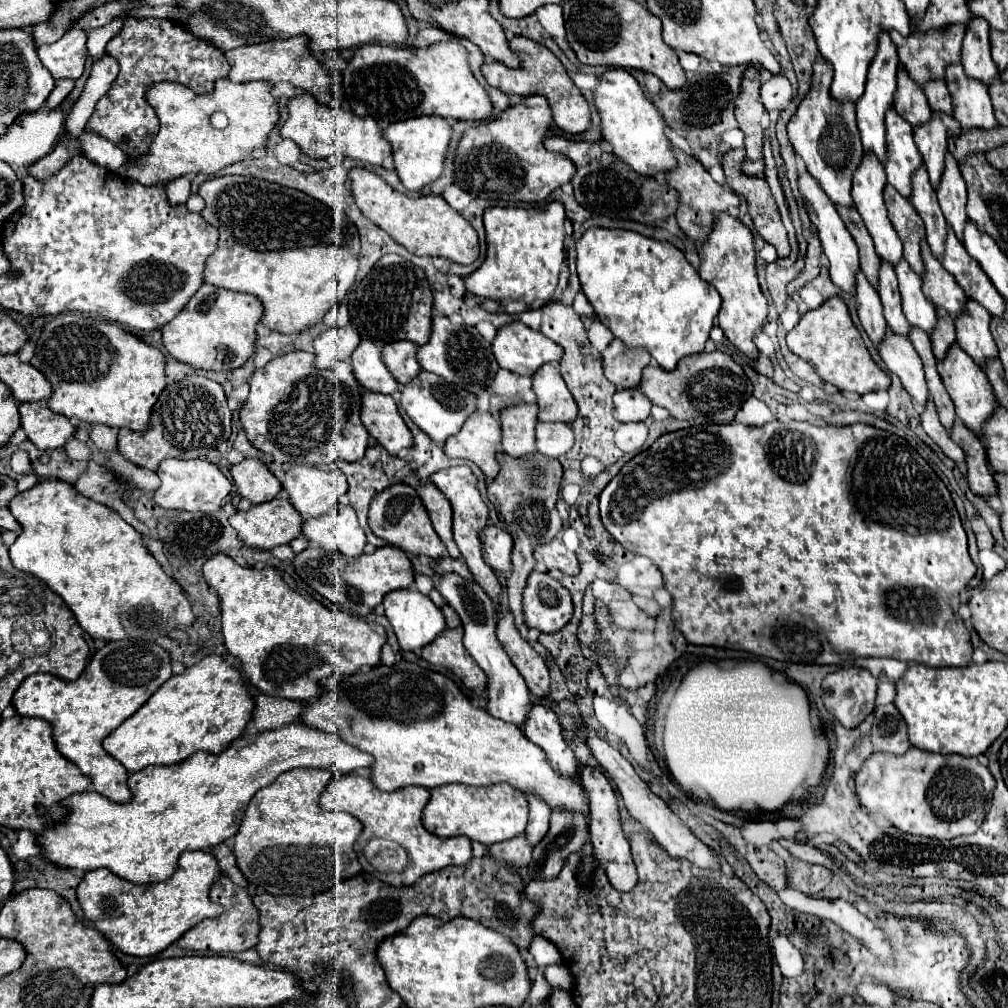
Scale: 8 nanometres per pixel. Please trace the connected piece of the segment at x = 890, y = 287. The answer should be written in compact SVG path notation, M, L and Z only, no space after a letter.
M882 260L880 264L880 272L878 272L878 294L884 306L884 318L888 322L888 326L892 328L892 332L896 334L904 334L908 336L908 320L902 312L902 300L900 300L900 292L898 292L898 282L896 282L896 274L894 274L894 266L886 260Z

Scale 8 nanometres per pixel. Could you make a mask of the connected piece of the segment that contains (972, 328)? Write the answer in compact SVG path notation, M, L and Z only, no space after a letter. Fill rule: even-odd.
M968 298L966 314L962 314L962 318L954 320L956 342L980 366L984 366L988 362L988 358L998 356L996 342L990 334L990 318L992 316L984 306L978 306L978 302Z

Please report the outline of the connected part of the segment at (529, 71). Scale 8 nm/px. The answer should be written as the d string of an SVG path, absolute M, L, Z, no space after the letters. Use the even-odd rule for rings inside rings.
M514 36L512 40L508 40L508 44L510 44L510 50L518 54L520 68L514 70L500 62L486 62L486 66L482 66L482 74L484 74L486 82L490 82L490 86L494 86L494 88L500 88L504 94L518 94L518 96L540 94L540 96L544 96L550 104L554 124L566 134L580 134L580 132L588 130L590 108L588 108L584 96L580 94L580 90L568 78L562 62L546 46L542 46L530 38Z

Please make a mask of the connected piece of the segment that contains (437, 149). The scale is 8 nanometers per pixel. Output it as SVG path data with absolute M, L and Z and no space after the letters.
M408 118L406 122L394 122L382 130L382 136L392 146L394 170L404 188L418 192L422 186L434 182L444 168L444 154L450 142L450 122L446 118Z

